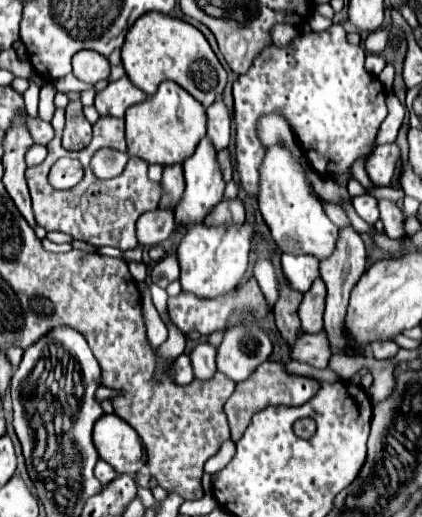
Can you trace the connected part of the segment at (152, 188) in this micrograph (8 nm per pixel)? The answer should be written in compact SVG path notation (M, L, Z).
M56 109L52 127L56 131L56 137L48 143L48 157L44 159L44 163L26 169L26 181L28 181L30 195L32 195L36 223L40 227L44 227L46 231L62 231L62 233L72 235L72 239L80 239L80 241L92 243L96 247L110 245L110 247L118 247L122 251L134 249L138 245L136 221L142 213L158 207L158 201L162 197L162 185L148 179L148 163L142 161L140 157L130 157L126 169L114 179L100 181L90 171L90 159L100 147L112 147L122 153L126 151L124 119L104 115L92 125L94 127L92 143L88 147L84 147L82 151L74 153L74 157L80 159L80 163L84 167L84 179L76 187L64 189L64 191L58 191L48 183L48 171L54 165L54 161L70 155L70 151L62 149L62 143L60 143L62 129L64 129L64 109Z

